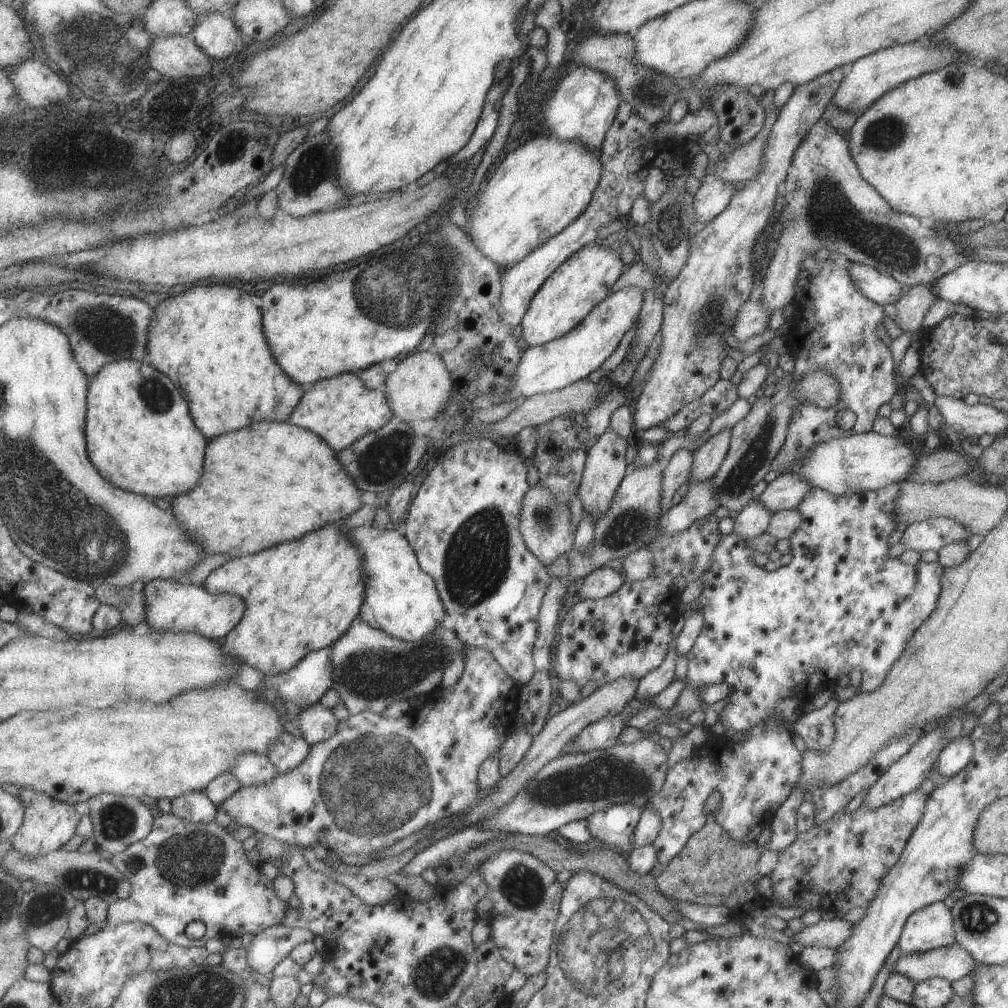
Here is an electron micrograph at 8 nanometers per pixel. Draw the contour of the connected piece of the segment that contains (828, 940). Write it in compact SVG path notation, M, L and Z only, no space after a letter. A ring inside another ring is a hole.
M837 916L831 920L826 920L822 917L815 924L805 925L800 932L793 934L793 937L803 947L829 947L836 949L850 936L853 925L849 921L837 918Z

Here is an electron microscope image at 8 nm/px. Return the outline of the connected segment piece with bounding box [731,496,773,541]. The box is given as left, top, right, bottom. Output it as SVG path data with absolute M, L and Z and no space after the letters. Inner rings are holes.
M752 496L733 521L731 533L737 533L745 541L759 536L766 532L772 514L757 497Z

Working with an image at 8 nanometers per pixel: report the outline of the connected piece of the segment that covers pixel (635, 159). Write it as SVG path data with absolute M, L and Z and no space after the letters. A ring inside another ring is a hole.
M620 101L613 122L603 135L599 150L602 171L592 197L575 220L572 220L557 234L533 249L518 263L512 264L500 280L499 316L511 328L520 324L529 301L545 279L570 254L597 240L598 230L619 216L629 215L631 204L644 191L644 182L650 168L658 168L667 173L684 154L684 139L677 134L667 134L655 138L655 128L641 118L626 102Z

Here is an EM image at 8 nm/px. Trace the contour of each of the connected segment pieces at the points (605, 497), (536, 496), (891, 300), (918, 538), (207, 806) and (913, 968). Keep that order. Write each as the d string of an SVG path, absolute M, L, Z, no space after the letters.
M607 428L593 446L587 447L586 461L576 492L582 504L582 510L590 516L591 522L595 522L602 513L607 512L618 484L628 471L624 462L626 446L625 437L620 437Z
M538 485L531 486L523 495L519 513L519 532L526 547L542 565L555 562L561 554L565 555L574 548L574 536L571 536L570 512L551 496L551 493Z
M845 262L845 266L859 292L877 304L895 304L905 290L893 277L869 265Z
M931 517L927 520L911 523L901 530L900 543L904 550L914 550L921 553L925 550L937 551L947 543L965 541L970 533L958 522L943 517Z
M206 791L190 792L171 801L172 812L193 823L210 823L217 818L218 806Z
M956 942L952 945L913 954L903 953L892 966L892 973L918 983L933 977L950 983L970 974L973 957Z

